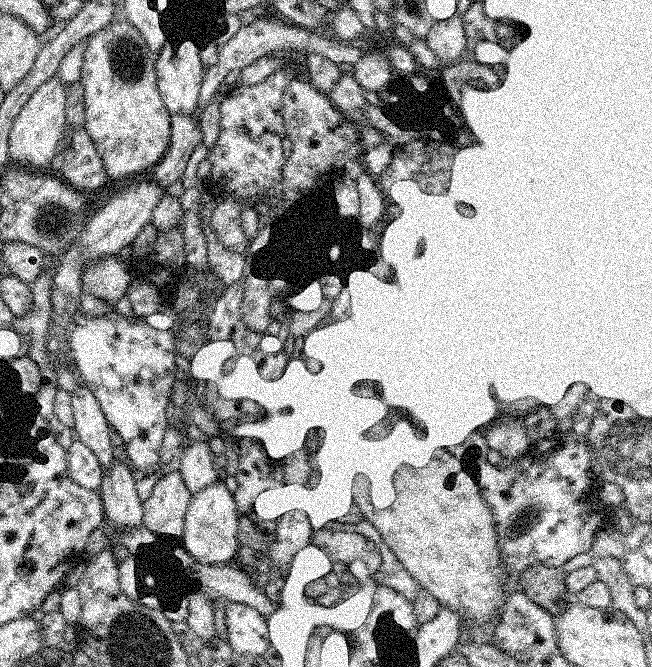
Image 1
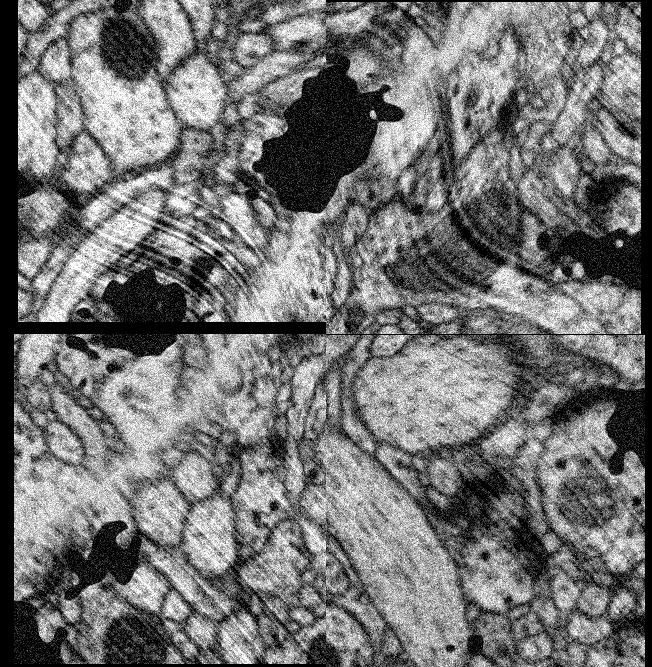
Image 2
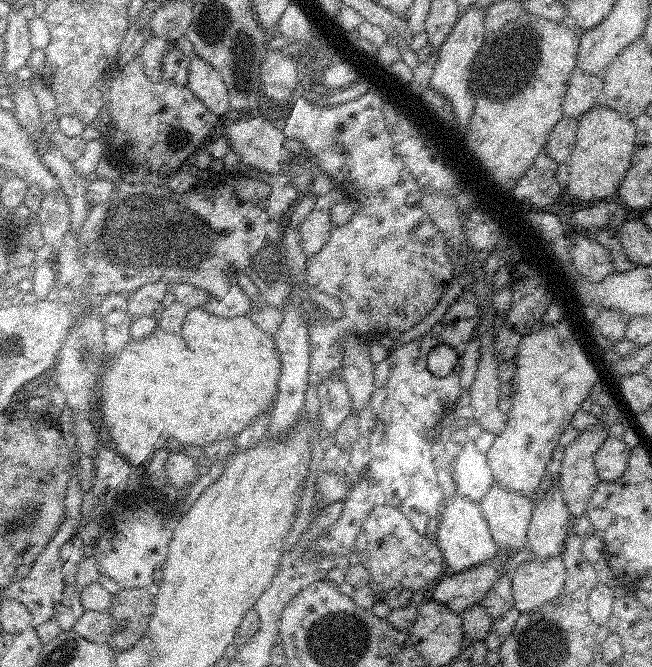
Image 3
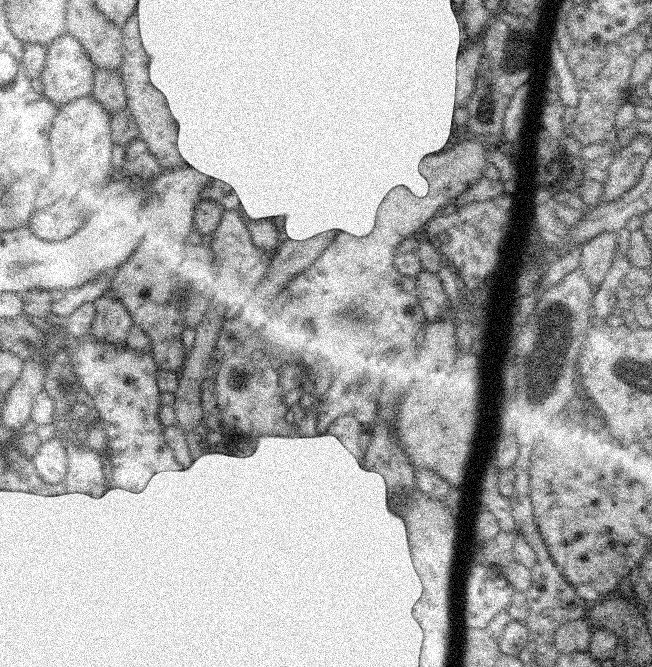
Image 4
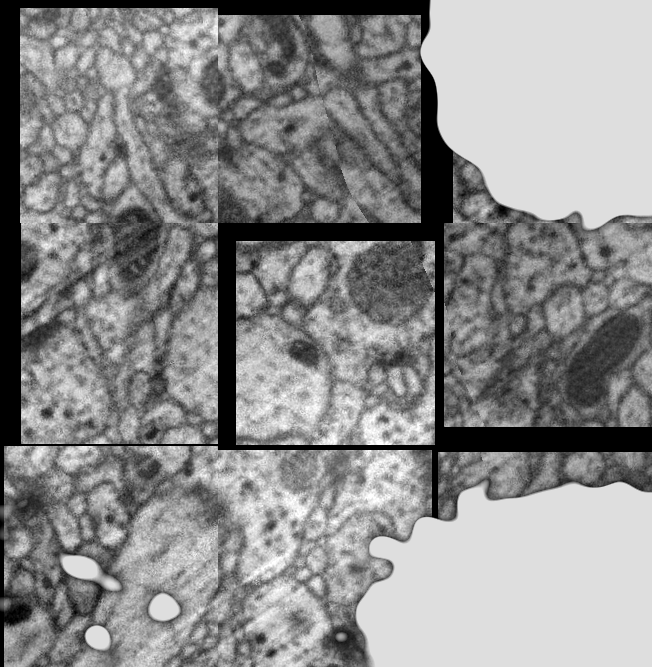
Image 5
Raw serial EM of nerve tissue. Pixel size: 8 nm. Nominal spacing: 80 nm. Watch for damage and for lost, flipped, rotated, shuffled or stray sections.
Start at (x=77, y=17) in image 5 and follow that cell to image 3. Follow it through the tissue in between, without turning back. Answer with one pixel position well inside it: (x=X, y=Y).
(x=18, y=51)

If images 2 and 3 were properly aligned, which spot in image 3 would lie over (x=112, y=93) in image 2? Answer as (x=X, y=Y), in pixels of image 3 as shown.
(x=520, y=120)

